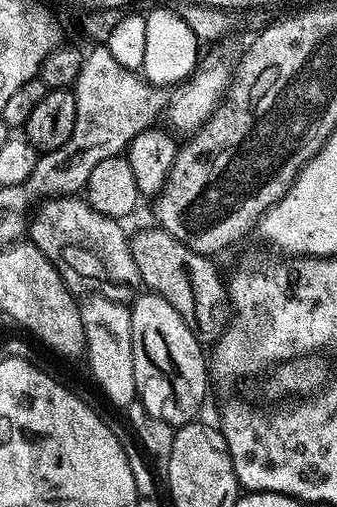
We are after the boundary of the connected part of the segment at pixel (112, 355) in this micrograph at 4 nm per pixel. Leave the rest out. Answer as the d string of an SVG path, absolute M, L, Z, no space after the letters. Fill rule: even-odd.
M89 295L86 301L80 302L83 331L85 332L85 353L89 357L89 369L101 388L101 393L113 405L126 407L137 400L135 387L135 359L133 358L133 344L131 343L131 315L130 306L120 301L112 301L100 295Z

